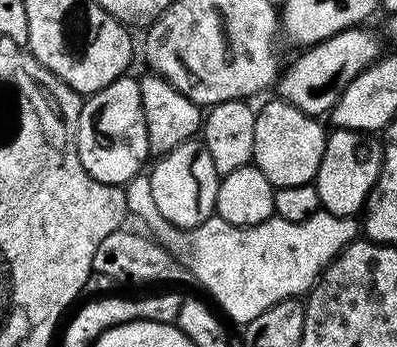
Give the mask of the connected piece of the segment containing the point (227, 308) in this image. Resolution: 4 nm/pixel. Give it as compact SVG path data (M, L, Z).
M141 172L127 182L125 200L128 215L132 219L140 218L148 226L150 237L160 246L175 252L179 252L182 246L187 249L181 254L181 261L191 271L194 281L199 281L215 297L214 305L228 319L231 317L240 324L257 320L265 308L273 308L273 304L281 300L306 295L331 261L361 234L358 217L342 218L321 208L304 222L290 222L272 216L268 222L256 226L234 226L213 216L195 229L186 231L182 242L175 238L175 225L157 212L151 180L146 173Z

